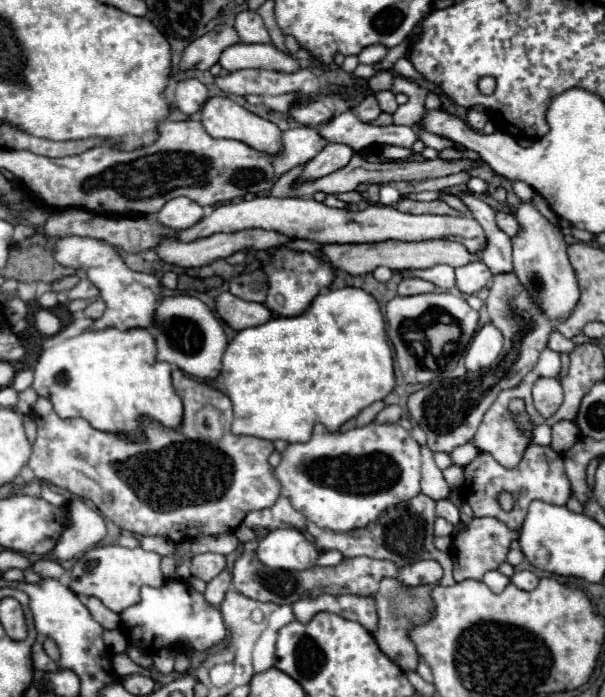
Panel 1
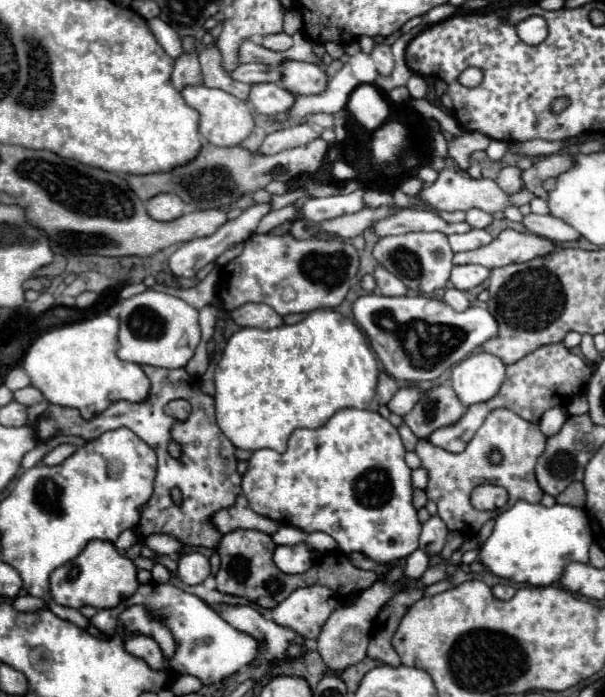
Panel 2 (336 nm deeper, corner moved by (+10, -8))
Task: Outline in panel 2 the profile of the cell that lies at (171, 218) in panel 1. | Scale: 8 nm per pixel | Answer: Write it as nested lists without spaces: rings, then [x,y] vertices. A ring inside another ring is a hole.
[[[156,195],[146,203],[146,209],[156,221],[174,221],[184,213],[184,203],[178,195]]]

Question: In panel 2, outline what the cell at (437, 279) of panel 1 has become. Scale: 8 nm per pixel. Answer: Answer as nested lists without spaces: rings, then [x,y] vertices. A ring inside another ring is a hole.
[[[448,287],[448,289],[444,291],[444,301],[446,301],[452,309],[456,309],[456,311],[464,311],[464,309],[470,305],[466,293],[464,293],[464,291],[458,291],[458,289],[454,289],[454,287]]]

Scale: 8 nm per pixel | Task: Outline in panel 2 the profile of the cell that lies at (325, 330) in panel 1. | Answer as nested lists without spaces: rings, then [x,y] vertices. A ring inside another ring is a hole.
[[[316,309],[312,313],[308,313],[300,323],[296,325],[282,325],[282,327],[276,327],[276,329],[270,329],[270,331],[262,331],[262,329],[254,329],[254,327],[246,327],[246,329],[238,329],[226,343],[224,351],[222,351],[222,357],[216,365],[216,371],[214,371],[214,385],[216,385],[216,421],[218,421],[218,427],[222,429],[222,433],[234,443],[234,447],[238,449],[248,449],[248,451],[256,451],[256,449],[274,449],[278,453],[286,451],[286,443],[288,443],[288,437],[292,435],[294,429],[298,427],[308,427],[308,429],[316,429],[320,425],[324,425],[334,413],[342,411],[342,409],[368,409],[374,393],[376,393],[376,381],[378,381],[378,361],[376,361],[376,355],[374,351],[370,349],[366,337],[362,335],[362,331],[354,325],[354,321],[334,309]]]

